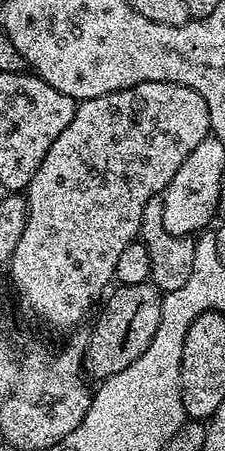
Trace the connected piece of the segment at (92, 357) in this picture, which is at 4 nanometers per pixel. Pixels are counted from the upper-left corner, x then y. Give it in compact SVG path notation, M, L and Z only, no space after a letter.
M151 282L138 286L122 284L113 287L111 292L103 301L104 309L101 310L100 317L97 318L96 325L88 336L88 344L83 345L85 373L96 382L126 370L130 362L142 358L146 346L150 346L154 338L154 330L158 330L158 318L162 318L164 297L155 284Z

